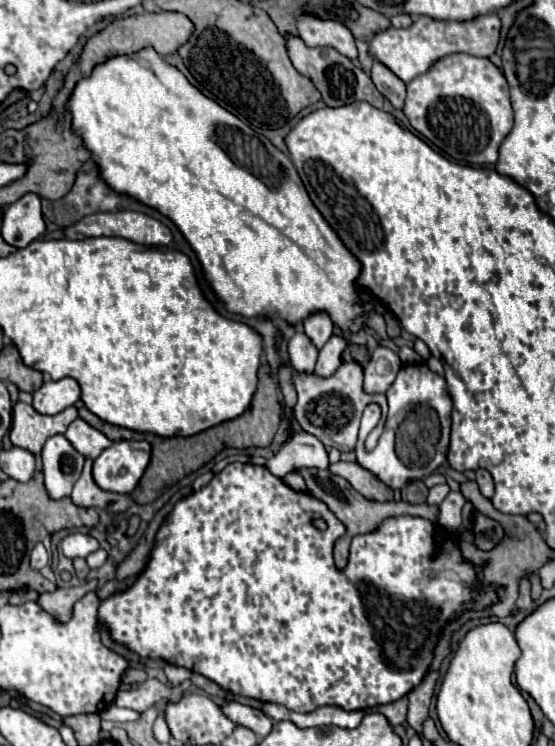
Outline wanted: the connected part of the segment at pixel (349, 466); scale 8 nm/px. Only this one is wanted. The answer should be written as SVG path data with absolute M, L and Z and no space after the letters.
M336 462L330 466L330 472L346 478L354 486L354 490L358 490L364 498L378 500L378 502L392 498L392 488L380 482L374 474L370 474L358 462Z

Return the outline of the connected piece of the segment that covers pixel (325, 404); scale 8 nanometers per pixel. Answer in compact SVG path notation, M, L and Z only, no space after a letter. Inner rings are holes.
M342 362L342 366L332 376L316 376L310 372L300 372L294 378L298 390L298 402L294 408L296 422L304 432L316 436L324 446L338 448L340 452L354 450L358 438L360 416L366 404L370 404L370 396L362 388L362 366L358 362Z

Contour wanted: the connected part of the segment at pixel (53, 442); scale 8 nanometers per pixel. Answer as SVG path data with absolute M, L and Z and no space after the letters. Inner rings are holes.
M62 436L46 440L42 448L42 474L50 498L70 496L74 482L80 478L84 456Z

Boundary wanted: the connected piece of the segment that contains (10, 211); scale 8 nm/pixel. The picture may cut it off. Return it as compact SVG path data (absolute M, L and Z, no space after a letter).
M26 194L4 210L2 236L16 248L26 248L46 230L38 194Z

